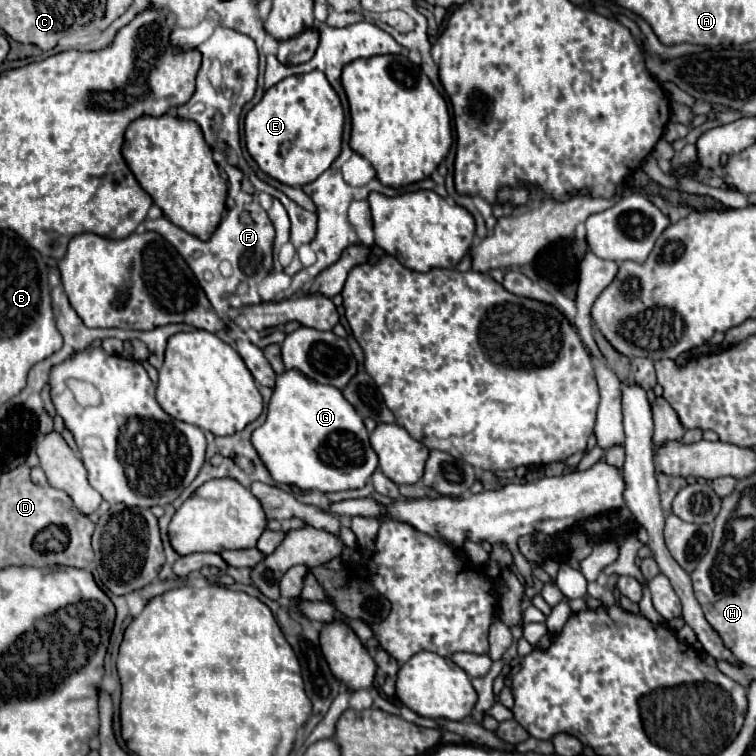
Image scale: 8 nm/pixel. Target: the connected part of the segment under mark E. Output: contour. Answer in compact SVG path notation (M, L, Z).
M322 71L292 75L266 91L262 101L246 115L246 147L258 167L284 185L302 187L320 177L340 153L344 111L340 99Z

